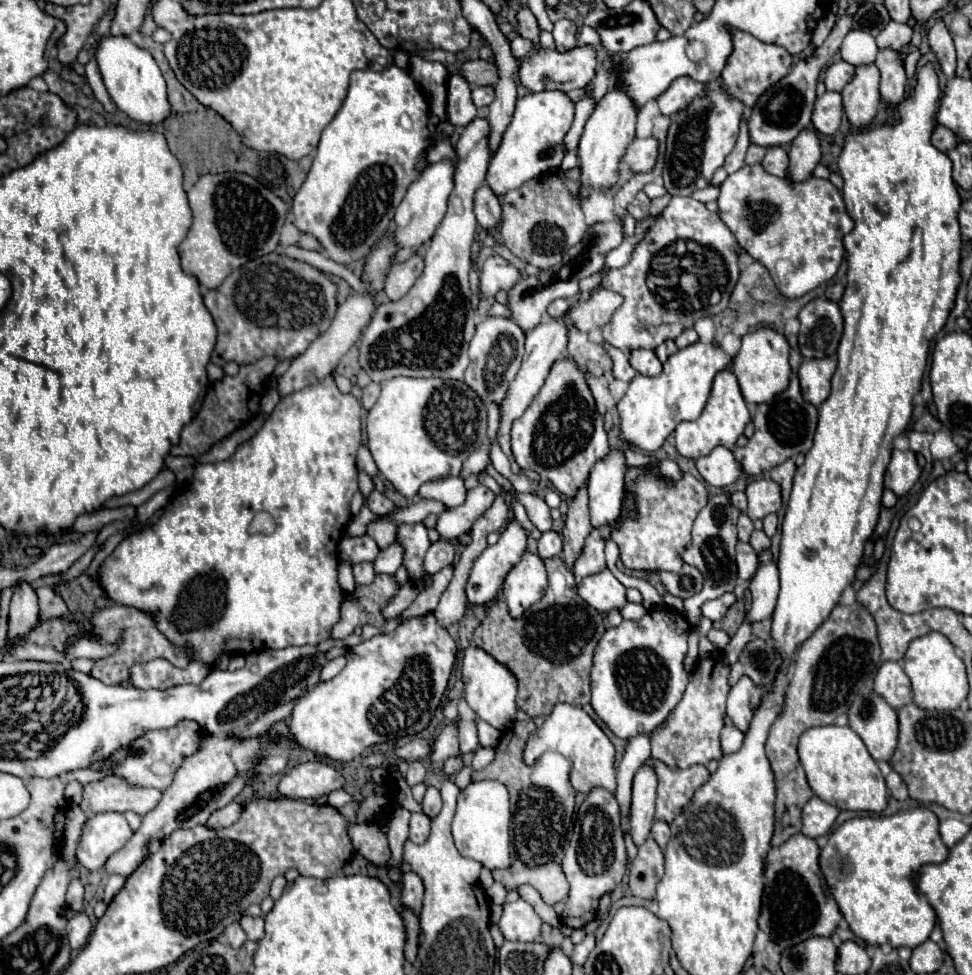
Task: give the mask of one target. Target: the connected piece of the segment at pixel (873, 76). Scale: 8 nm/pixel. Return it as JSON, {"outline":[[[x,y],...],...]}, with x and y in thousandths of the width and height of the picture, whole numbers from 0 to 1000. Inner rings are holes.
{"outline":[[[900,66],[882,68],[882,78],[867,90],[869,117],[880,131],[892,131],[904,111],[904,72]]]}

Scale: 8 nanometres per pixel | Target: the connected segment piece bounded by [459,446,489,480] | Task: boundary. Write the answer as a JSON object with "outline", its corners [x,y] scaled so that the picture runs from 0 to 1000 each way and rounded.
{"outline":[[[495,457],[495,459],[491,459],[491,464],[487,464],[487,468],[483,468],[483,472],[478,472],[472,488],[478,492],[485,486],[497,484],[497,480],[501,478],[501,474],[503,474],[503,459]]]}

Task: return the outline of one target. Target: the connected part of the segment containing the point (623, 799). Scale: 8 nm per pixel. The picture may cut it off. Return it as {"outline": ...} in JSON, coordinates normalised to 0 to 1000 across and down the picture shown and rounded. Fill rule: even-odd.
{"outline":[[[657,753],[653,755],[643,773],[641,773],[641,779],[635,788],[635,821],[639,825],[639,839],[641,839],[641,853],[647,851],[647,843],[643,841],[643,835],[647,831],[647,823],[649,823],[649,800],[651,800],[651,794],[653,790],[670,775],[670,753]]]}

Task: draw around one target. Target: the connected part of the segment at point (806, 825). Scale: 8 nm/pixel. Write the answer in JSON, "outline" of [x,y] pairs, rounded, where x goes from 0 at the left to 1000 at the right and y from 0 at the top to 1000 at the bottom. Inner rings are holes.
{"outline":[[[836,816],[836,821],[832,821],[832,825],[828,825],[824,853],[832,859],[847,857],[855,851],[861,835],[863,835],[863,831],[859,827],[855,827],[851,823],[847,823],[845,818]]]}

